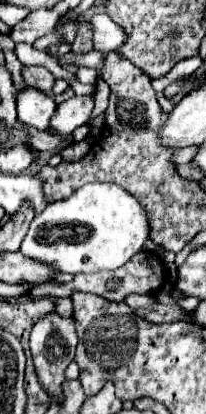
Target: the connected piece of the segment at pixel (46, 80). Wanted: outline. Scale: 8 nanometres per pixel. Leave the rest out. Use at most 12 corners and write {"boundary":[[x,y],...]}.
{"boundary":[[46,67],[24,69],[26,85],[52,95],[56,79]]}

